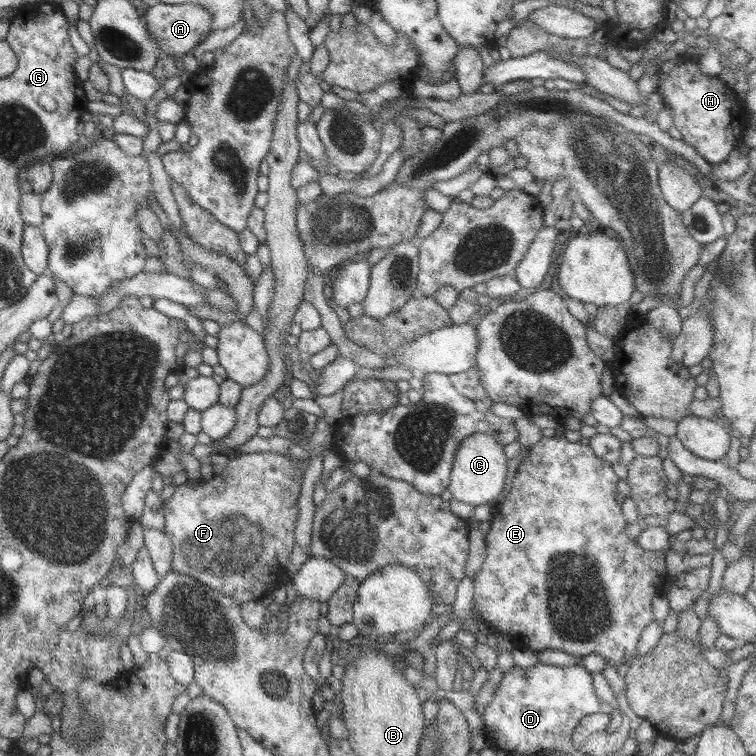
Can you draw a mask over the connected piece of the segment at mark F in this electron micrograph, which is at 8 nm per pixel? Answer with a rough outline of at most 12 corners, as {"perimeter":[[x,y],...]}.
{"perimeter":[[240,454],[162,502],[171,572],[241,605],[287,578],[302,470]]}

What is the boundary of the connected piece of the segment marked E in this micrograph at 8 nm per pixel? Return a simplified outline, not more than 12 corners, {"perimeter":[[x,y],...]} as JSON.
{"perimeter":[[541,437],[472,607],[515,649],[637,654],[669,576],[619,479]]}

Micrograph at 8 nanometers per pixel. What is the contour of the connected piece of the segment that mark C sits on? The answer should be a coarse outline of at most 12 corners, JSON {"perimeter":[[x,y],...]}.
{"perimeter":[[495,432],[459,442],[447,485],[457,502],[491,505],[507,459]]}

